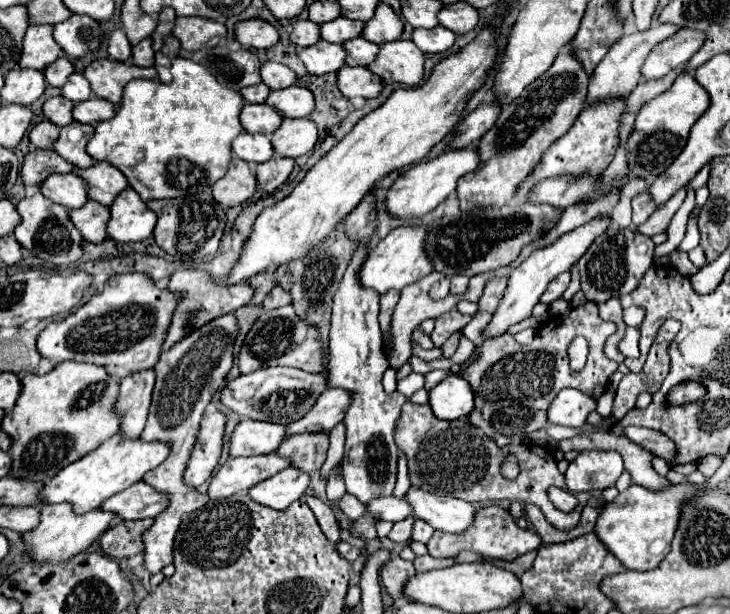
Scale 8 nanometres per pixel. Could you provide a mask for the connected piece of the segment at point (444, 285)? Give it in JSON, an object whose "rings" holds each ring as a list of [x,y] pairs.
{"rings":[[[442,279],[442,281],[438,281],[438,283],[432,285],[430,297],[432,299],[444,299],[448,295],[448,291],[450,291],[450,279]]]}

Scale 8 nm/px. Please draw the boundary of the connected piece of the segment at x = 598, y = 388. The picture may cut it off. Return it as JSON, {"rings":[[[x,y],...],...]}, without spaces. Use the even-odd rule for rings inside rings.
{"rings":[[[586,303],[578,309],[572,309],[568,317],[552,315],[536,331],[536,337],[530,345],[518,345],[508,333],[486,341],[480,349],[480,357],[460,373],[474,391],[474,409],[470,415],[466,415],[466,421],[482,429],[492,441],[498,443],[498,447],[506,447],[508,439],[546,427],[546,407],[560,389],[582,389],[582,393],[598,399],[604,393],[610,375],[618,369],[618,363],[604,355],[604,343],[614,331],[614,323],[598,317],[596,303]],[[576,335],[582,335],[590,345],[588,363],[578,373],[570,371],[566,353],[568,343]]]}

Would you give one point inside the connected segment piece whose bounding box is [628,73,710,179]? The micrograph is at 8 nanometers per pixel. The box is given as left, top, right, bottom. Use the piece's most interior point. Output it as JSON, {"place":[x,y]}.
{"place":[661,129]}

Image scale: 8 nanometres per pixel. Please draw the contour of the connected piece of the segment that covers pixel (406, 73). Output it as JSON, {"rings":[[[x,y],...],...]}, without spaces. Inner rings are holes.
{"rings":[[[390,41],[380,47],[378,57],[368,69],[372,69],[386,83],[400,83],[414,87],[424,77],[426,55],[412,41]]]}

